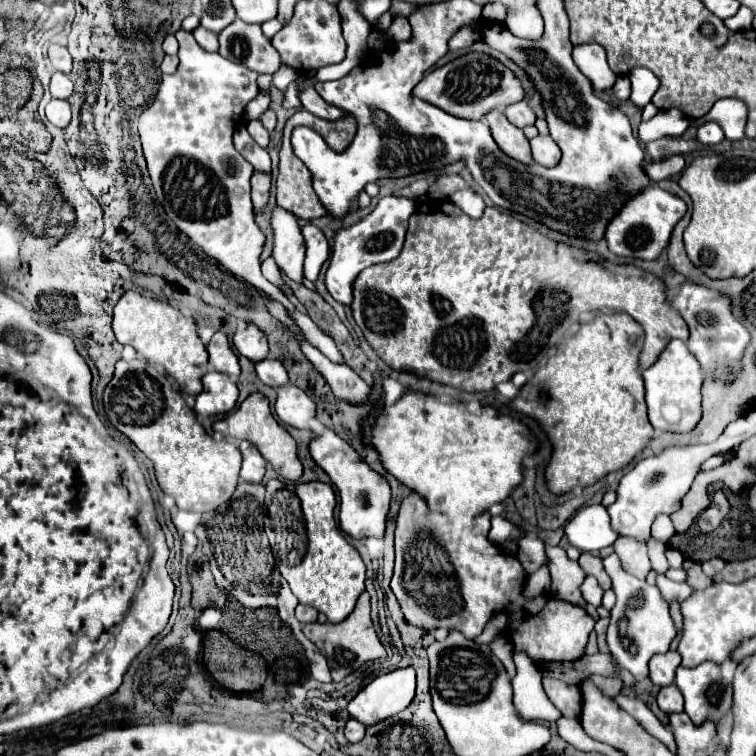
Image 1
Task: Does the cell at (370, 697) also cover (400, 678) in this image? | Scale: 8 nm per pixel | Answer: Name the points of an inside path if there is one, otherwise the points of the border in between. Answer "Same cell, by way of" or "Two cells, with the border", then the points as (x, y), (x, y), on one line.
Same cell, by way of (385, 689)

